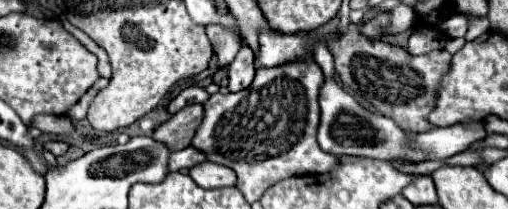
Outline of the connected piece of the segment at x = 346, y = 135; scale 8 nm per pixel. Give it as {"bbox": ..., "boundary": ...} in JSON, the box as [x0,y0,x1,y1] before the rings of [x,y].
{"bbox":[317,45,487,163],"boundary":[[[317,45],[321,49],[317,53],[317,65],[323,71],[323,85],[319,89],[319,107],[321,107],[321,121],[317,129],[317,143],[323,151],[331,155],[359,155],[359,157],[373,157],[381,161],[393,161],[393,159],[405,159],[411,163],[423,163],[423,161],[439,161],[453,157],[457,153],[463,153],[473,143],[479,143],[487,137],[485,127],[481,123],[475,125],[453,125],[445,129],[429,129],[425,133],[405,133],[395,121],[389,117],[369,111],[363,107],[343,85],[335,81],[333,71],[333,55],[325,49],[325,45]]]}

